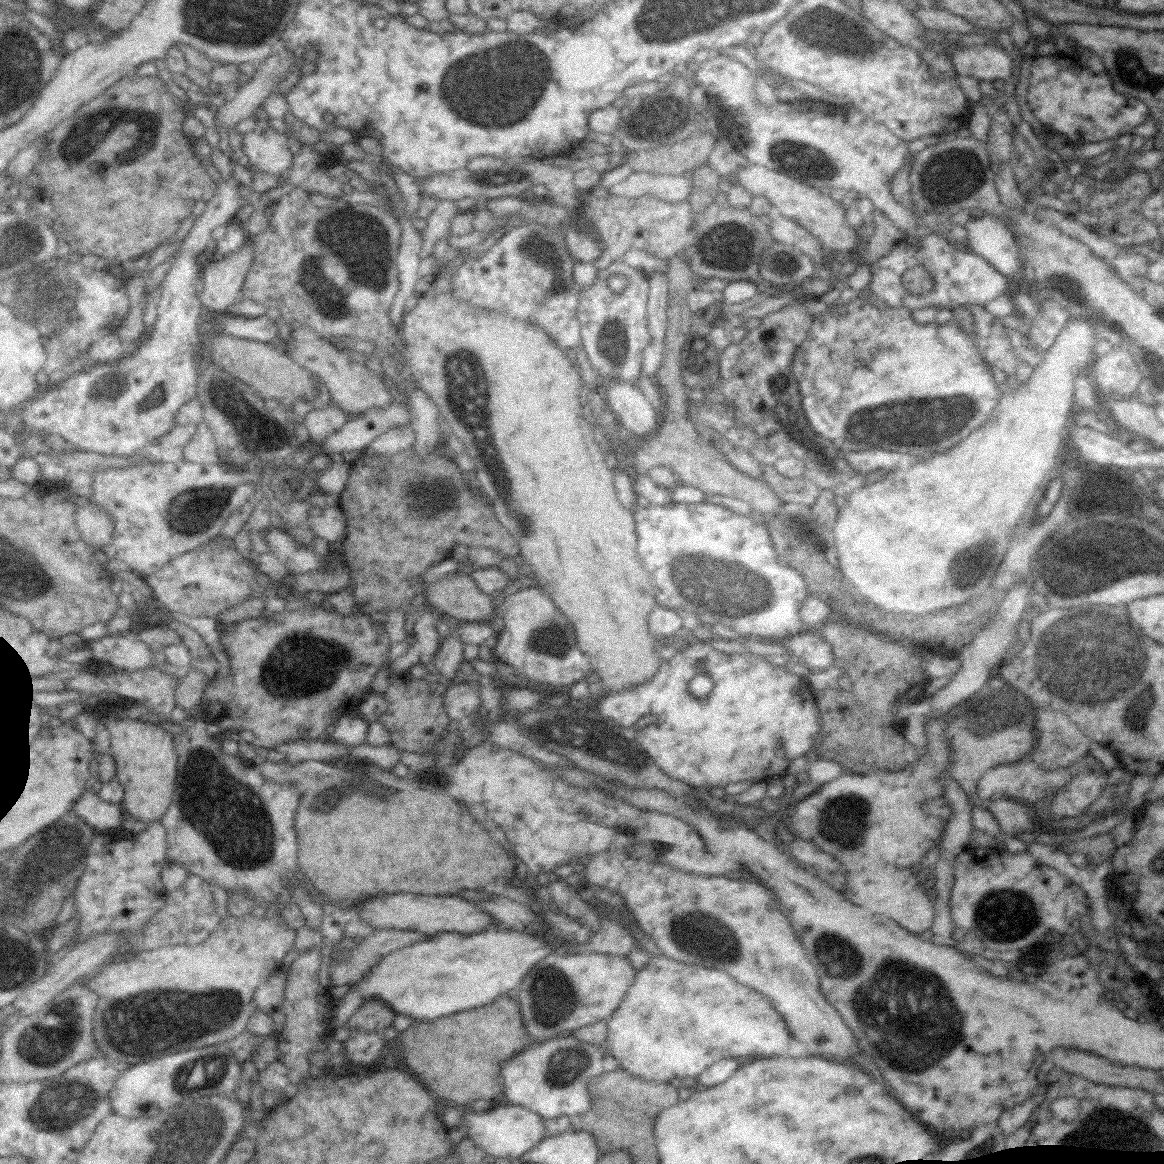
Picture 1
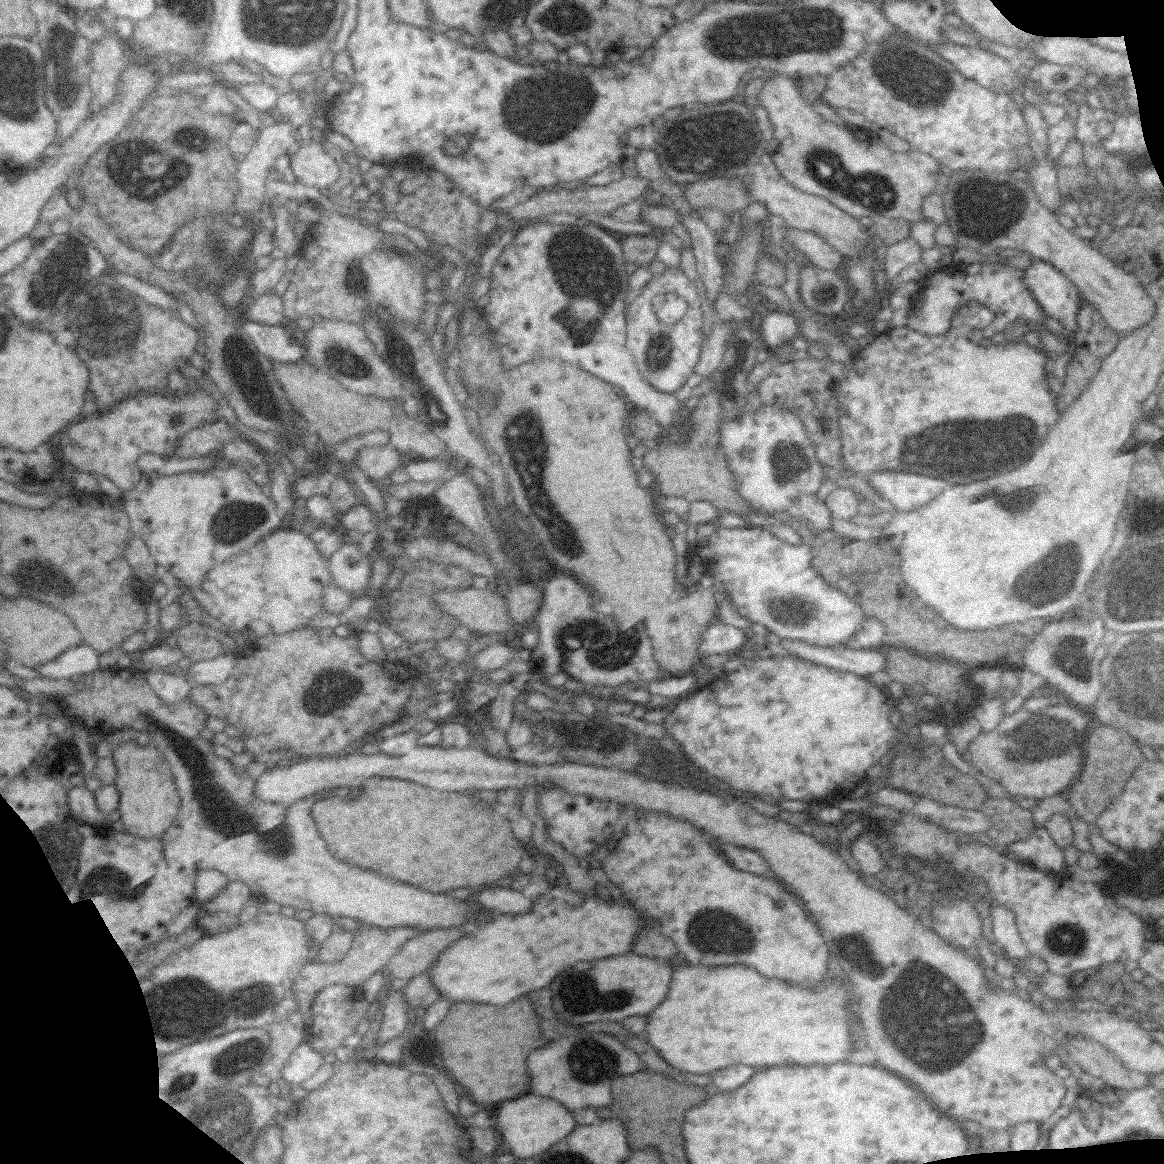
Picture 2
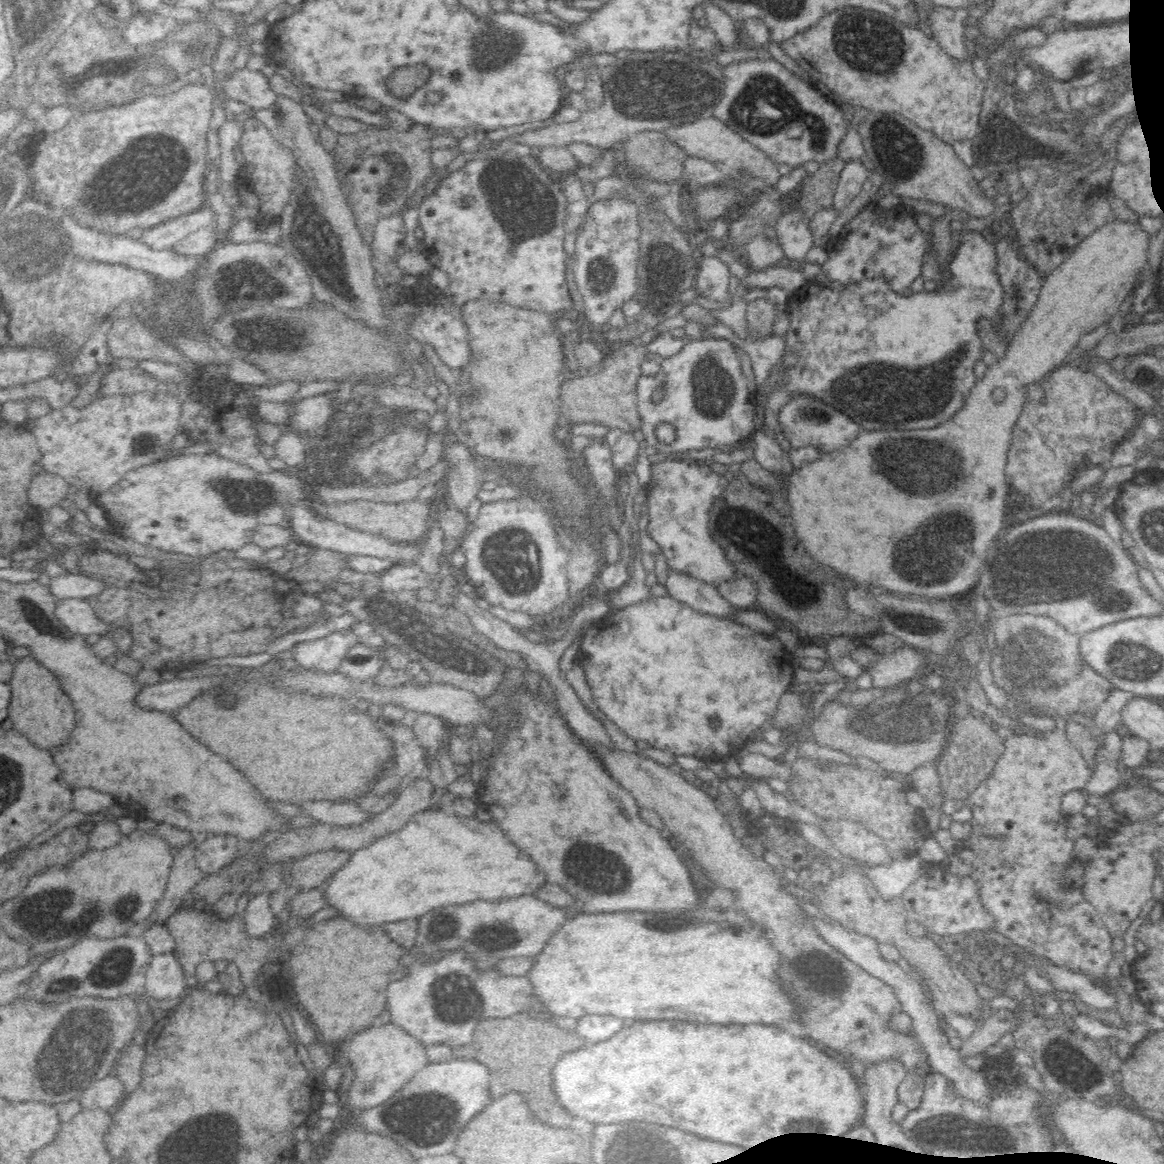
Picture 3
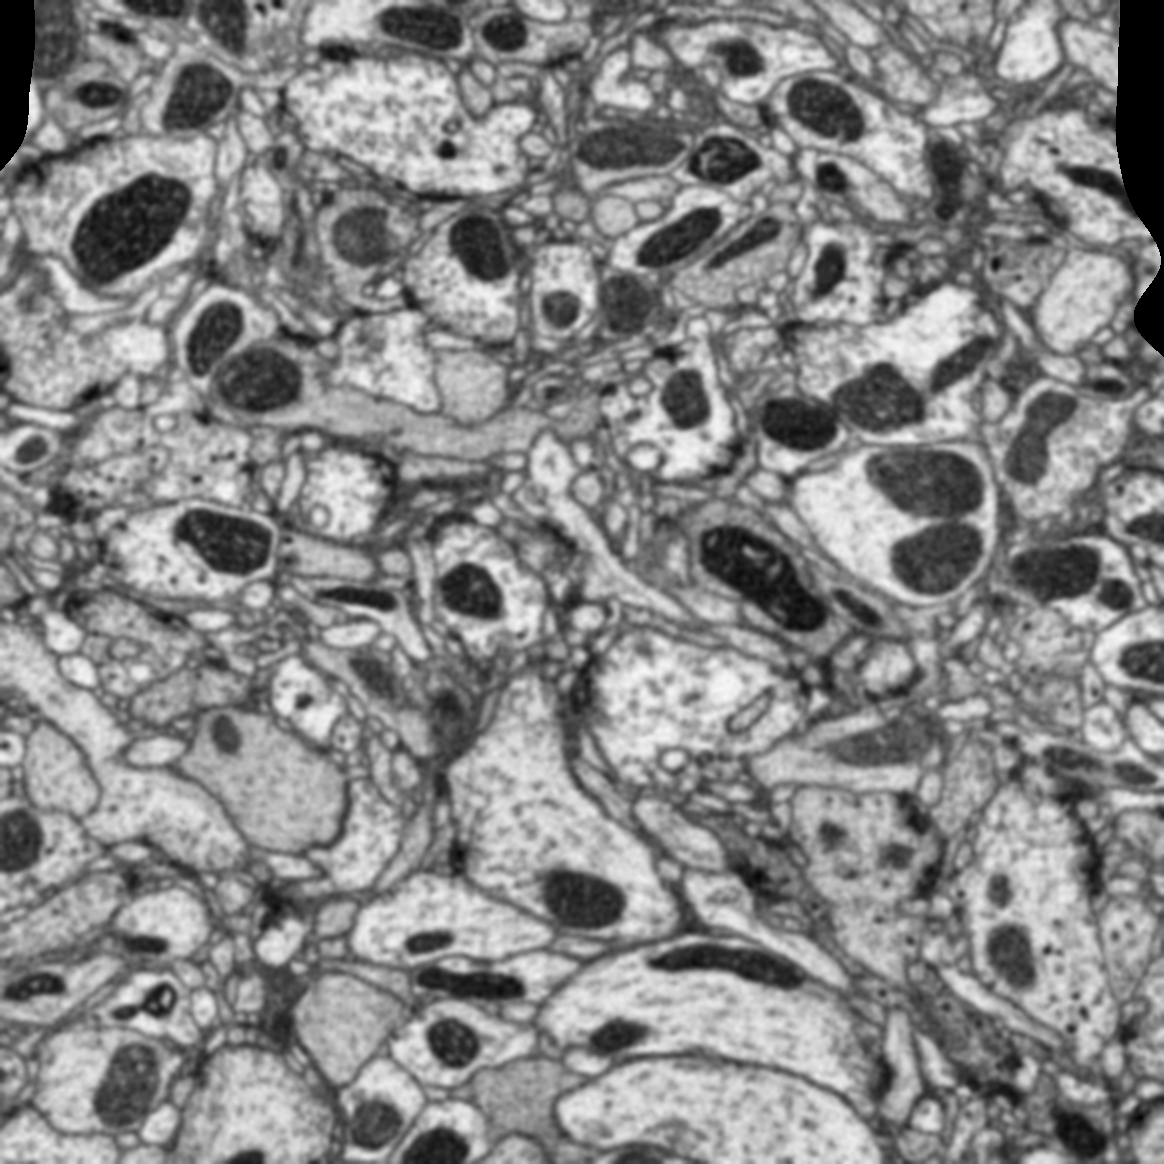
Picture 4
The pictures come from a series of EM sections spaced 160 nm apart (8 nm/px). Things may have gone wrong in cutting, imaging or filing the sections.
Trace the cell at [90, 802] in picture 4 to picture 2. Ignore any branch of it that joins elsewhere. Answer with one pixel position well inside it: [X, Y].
[150, 799]

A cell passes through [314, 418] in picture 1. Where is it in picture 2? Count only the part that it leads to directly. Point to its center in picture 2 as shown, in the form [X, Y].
[378, 462]

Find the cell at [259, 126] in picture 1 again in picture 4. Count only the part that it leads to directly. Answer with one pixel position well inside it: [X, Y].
[258, 135]

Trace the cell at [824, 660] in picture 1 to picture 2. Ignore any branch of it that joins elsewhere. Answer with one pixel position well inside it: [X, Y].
[864, 663]

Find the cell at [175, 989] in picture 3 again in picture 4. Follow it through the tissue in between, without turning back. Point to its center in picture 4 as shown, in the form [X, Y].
[204, 1006]

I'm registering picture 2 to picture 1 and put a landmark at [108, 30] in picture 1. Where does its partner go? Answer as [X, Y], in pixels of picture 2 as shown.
[163, 45]

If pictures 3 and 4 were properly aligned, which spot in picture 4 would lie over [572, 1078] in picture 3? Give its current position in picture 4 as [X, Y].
[566, 1120]

